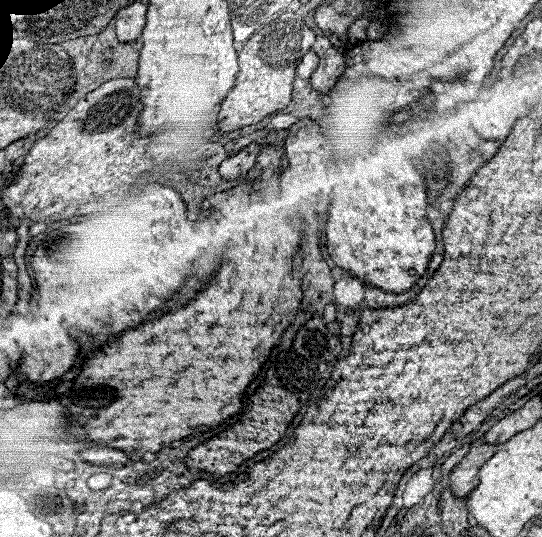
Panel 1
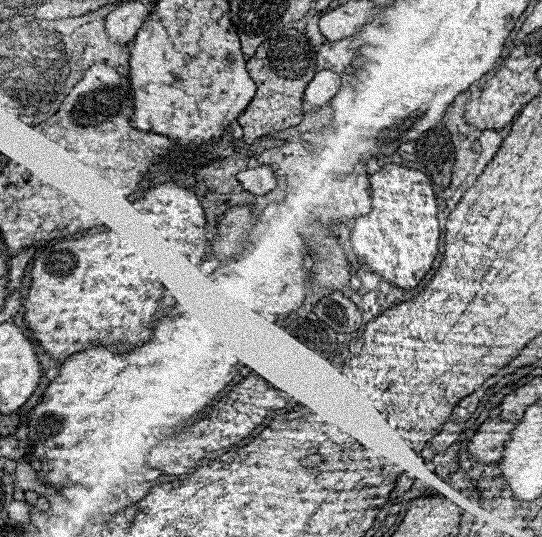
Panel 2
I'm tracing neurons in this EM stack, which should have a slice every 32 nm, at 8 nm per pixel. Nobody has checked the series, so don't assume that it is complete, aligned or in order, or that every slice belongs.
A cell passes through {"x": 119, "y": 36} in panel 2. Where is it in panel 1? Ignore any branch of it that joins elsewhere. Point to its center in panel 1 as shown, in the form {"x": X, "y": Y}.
{"x": 130, "y": 24}

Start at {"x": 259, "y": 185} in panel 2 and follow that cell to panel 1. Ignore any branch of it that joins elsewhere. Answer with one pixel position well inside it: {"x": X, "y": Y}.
{"x": 232, "y": 168}

